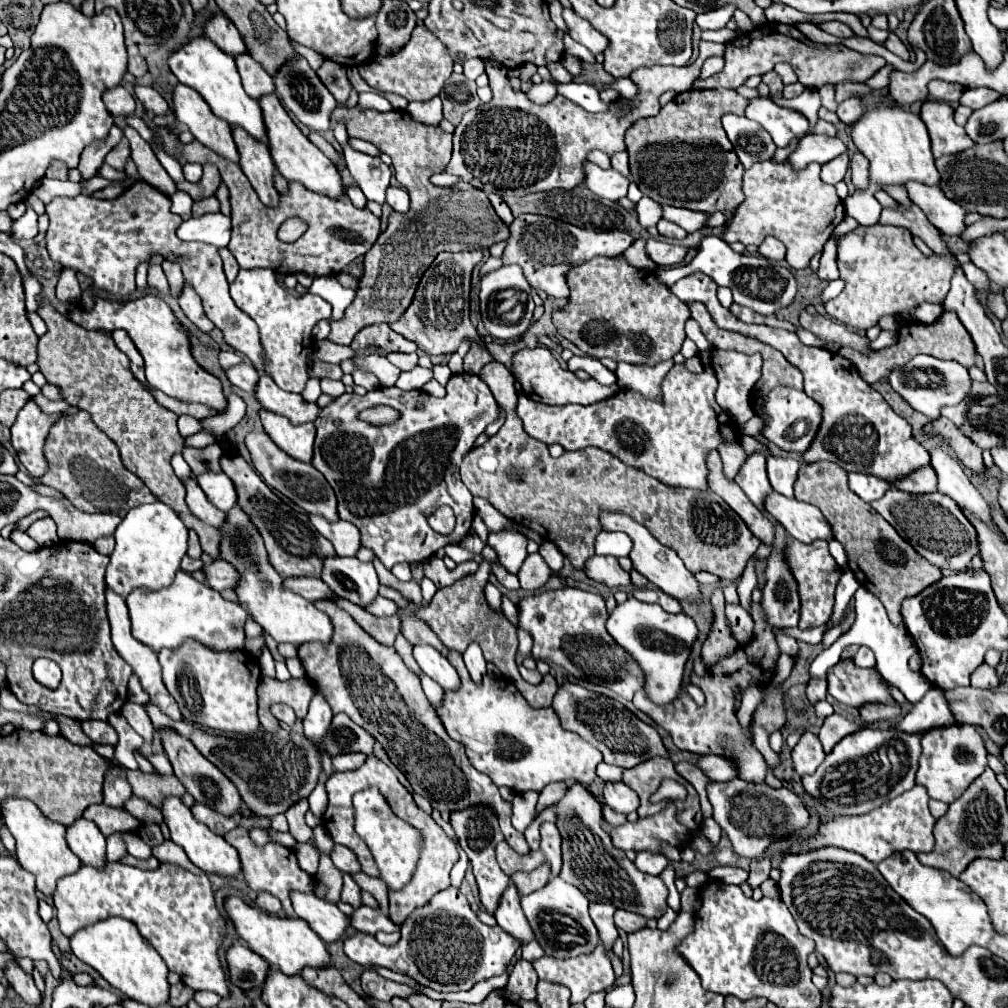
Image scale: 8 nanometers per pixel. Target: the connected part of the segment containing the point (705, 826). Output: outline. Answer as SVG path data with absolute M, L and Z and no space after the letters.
M711 817L703 821L701 833L712 843L715 847L721 837L721 827Z

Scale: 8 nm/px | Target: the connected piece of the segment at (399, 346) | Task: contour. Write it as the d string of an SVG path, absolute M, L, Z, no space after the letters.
M375 324L363 328L351 342L351 348L355 350L355 356L365 356L365 346L379 346L383 352L415 352L415 344L401 334L395 334L387 324Z

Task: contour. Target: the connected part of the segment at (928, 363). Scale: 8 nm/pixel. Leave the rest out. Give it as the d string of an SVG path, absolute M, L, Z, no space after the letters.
M919 354L903 368L893 370L889 376L889 384L895 392L899 392L915 410L923 412L931 420L941 416L943 406L957 406L971 392L971 376L965 366L951 360L931 358L929 354Z

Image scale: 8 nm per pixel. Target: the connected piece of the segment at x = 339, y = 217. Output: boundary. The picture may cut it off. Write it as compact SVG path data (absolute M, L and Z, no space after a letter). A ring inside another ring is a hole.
M129 116L127 124L131 128L135 128L141 134L141 138L147 140L149 144L155 138L159 138L163 150L173 158L175 158L175 154L183 154L183 158L187 158L187 162L199 162L199 164L213 162L219 168L223 184L229 188L229 194L231 194L233 234L231 234L231 242L229 242L227 248L237 258L241 268L271 268L277 274L305 272L311 278L337 276L339 272L345 270L345 266L349 262L353 262L355 258L367 254L367 250L371 250L377 236L381 234L379 218L373 216L369 210L357 210L351 204L351 200L347 198L347 194L337 198L337 200L331 200L331 198L327 198L323 194L315 194L315 192L307 190L299 182L291 182L289 184L289 194L281 196L279 208L267 208L267 206L263 206L259 202L259 198L253 192L253 188L249 186L249 180L243 174L243 170L237 164L221 158L219 154L215 154L213 150L209 150L201 142L193 140L191 144L183 144L165 126L159 126L157 130L151 130L145 124L145 120L137 118L137 116ZM287 218L301 218L309 226L307 232L297 242L291 242L291 244L281 242L277 238L277 230Z

